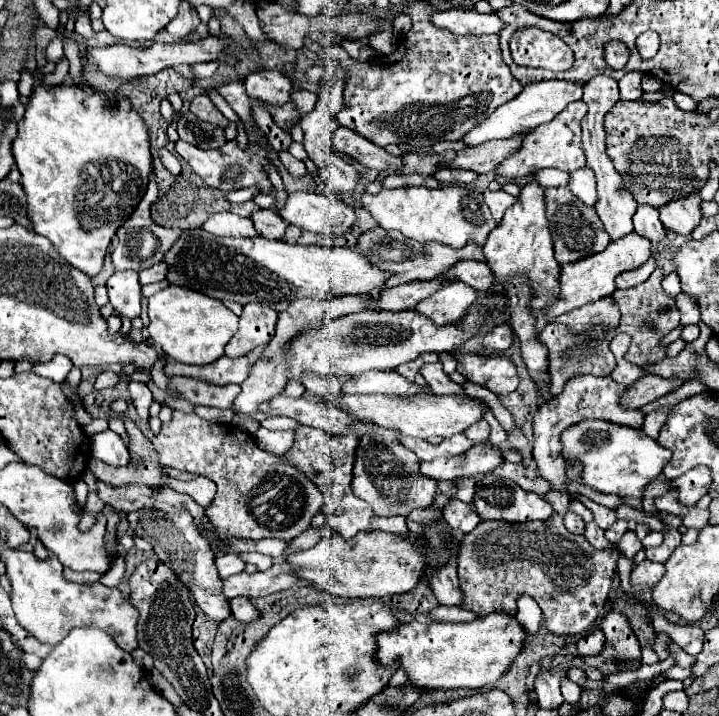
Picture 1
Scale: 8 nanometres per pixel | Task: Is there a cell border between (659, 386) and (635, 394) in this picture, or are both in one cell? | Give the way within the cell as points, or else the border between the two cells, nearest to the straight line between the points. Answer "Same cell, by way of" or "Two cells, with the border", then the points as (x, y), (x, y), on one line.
Same cell, by way of (648, 384)

